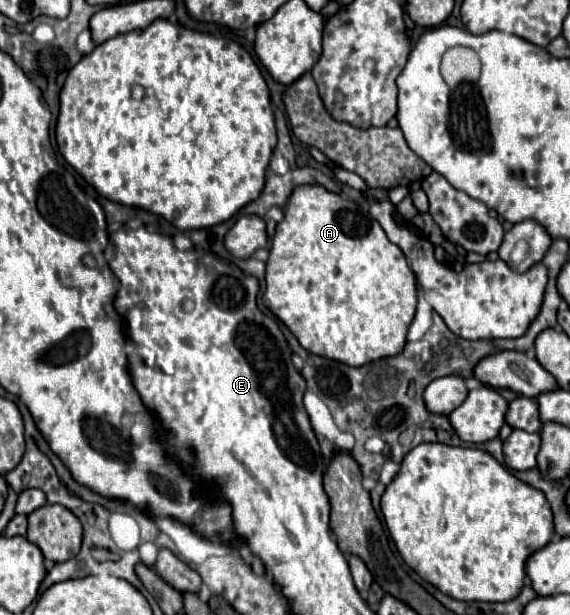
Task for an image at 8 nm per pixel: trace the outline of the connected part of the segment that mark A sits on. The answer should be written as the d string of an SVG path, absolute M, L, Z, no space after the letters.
M304 185L304 187L296 187L288 205L286 205L286 213L284 213L284 221L278 223L276 227L276 235L272 239L272 247L270 247L270 257L266 261L266 293L262 297L262 303L294 333L294 337L300 341L300 345L320 357L326 359L334 359L340 363L346 363L350 367L362 367L366 363L372 363L376 359L384 359L384 357L392 357L398 355L404 345L406 345L406 335L408 335L408 327L414 319L416 313L416 303L418 303L418 289L416 289L416 275L410 269L402 249L398 245L394 245L392 241L388 241L384 229L380 227L380 223L356 201L350 199L342 199L336 193L326 191L320 185Z

